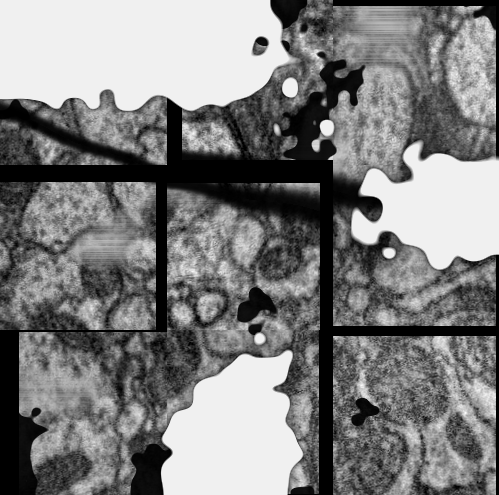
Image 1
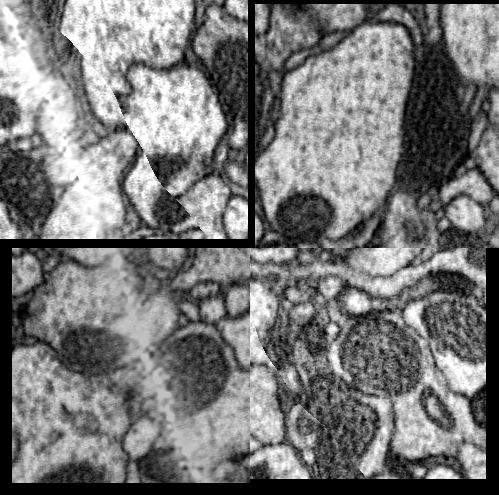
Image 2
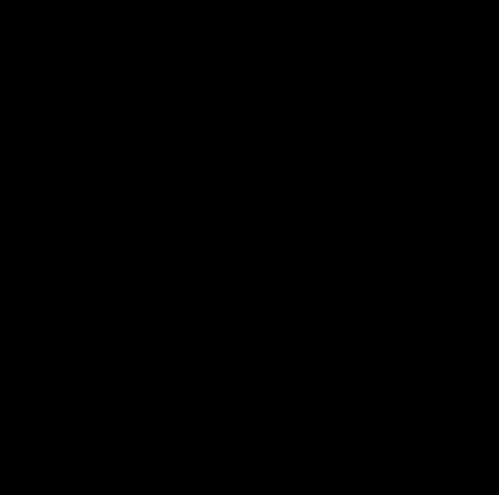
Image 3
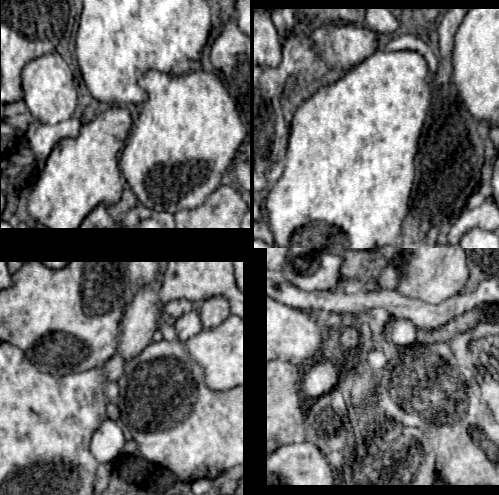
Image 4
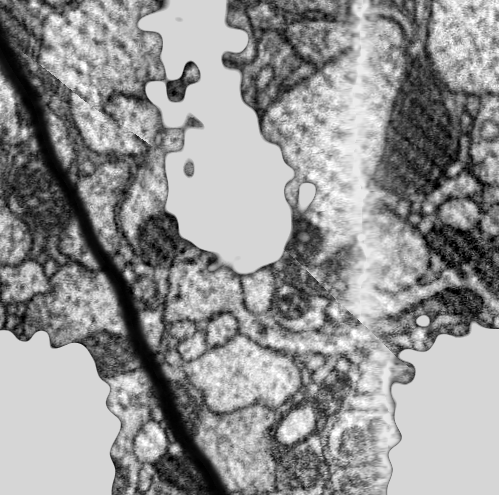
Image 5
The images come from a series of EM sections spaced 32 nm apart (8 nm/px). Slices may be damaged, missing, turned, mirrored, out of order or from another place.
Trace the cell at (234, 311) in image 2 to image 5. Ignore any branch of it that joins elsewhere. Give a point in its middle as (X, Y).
(224, 327)

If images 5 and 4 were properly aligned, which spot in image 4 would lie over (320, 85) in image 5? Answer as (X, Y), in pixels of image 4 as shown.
(343, 93)

